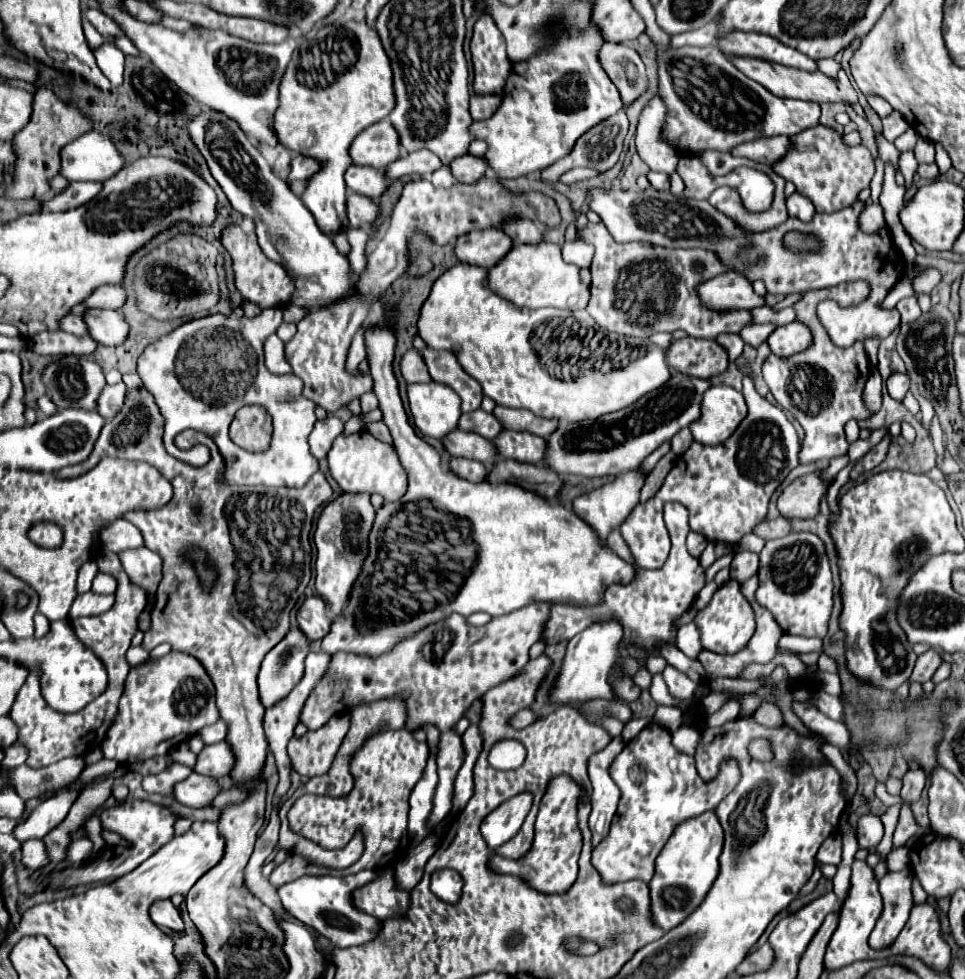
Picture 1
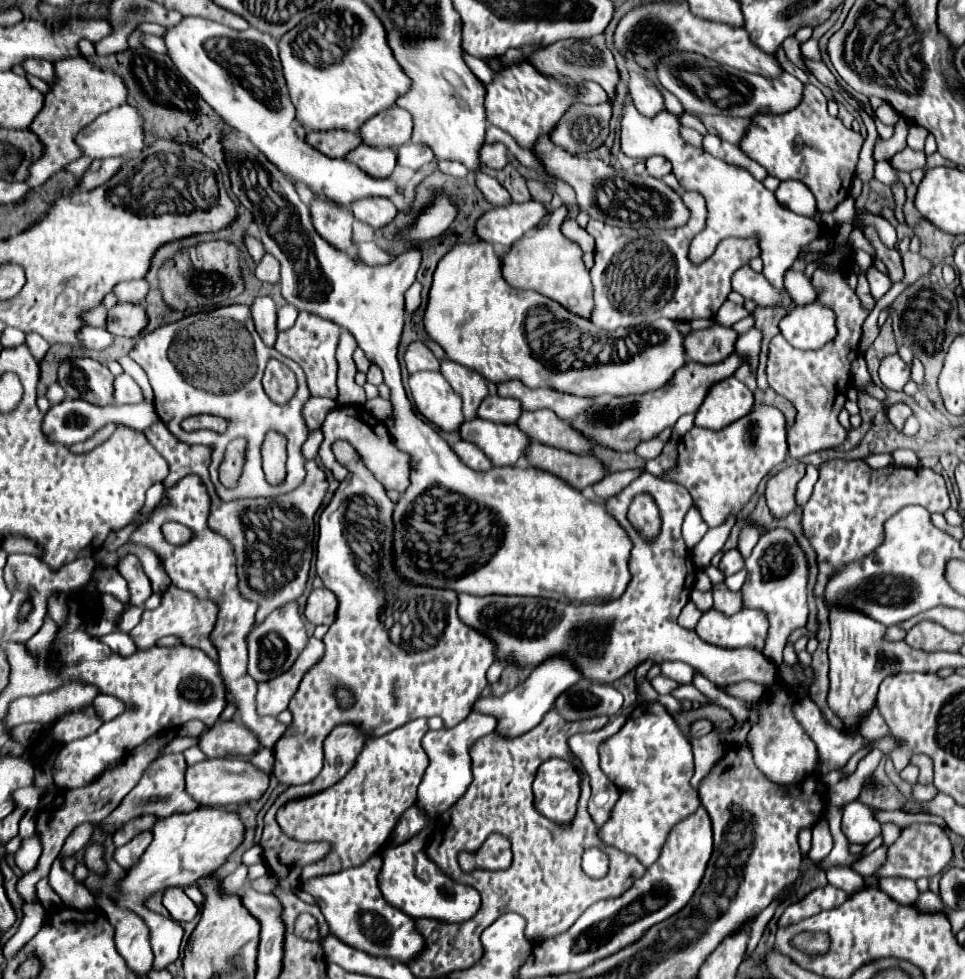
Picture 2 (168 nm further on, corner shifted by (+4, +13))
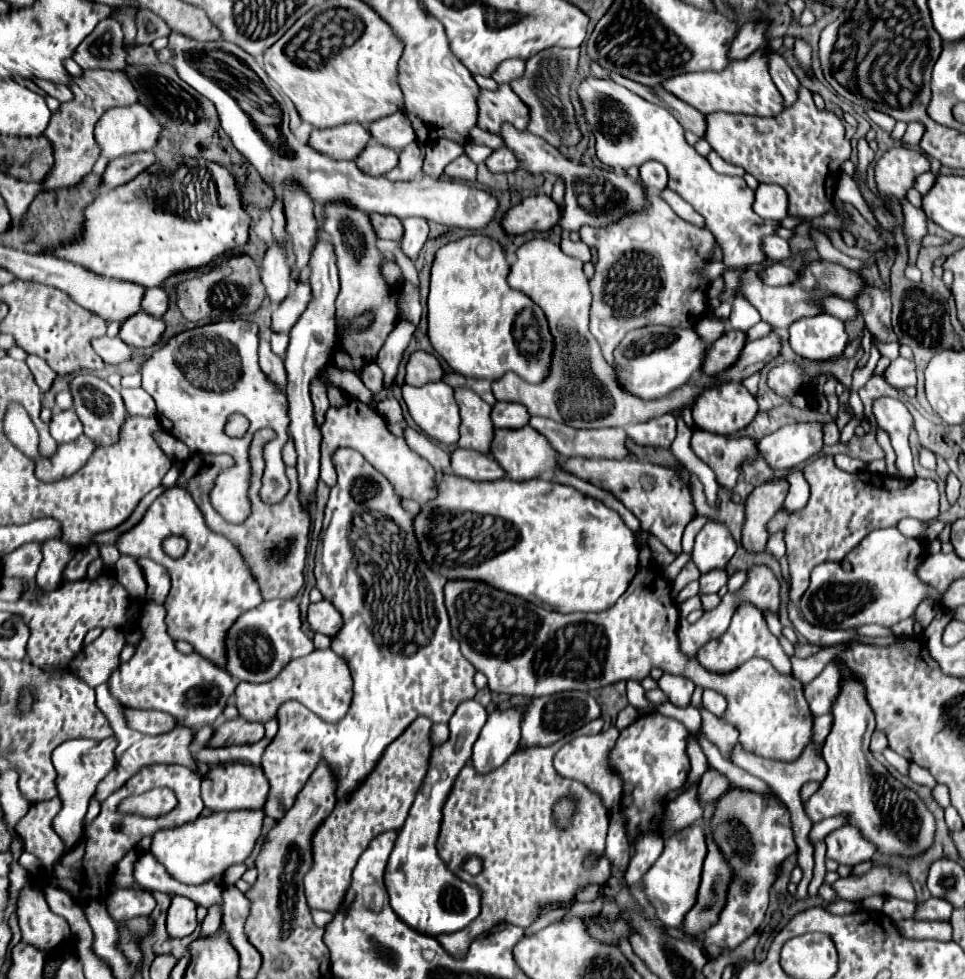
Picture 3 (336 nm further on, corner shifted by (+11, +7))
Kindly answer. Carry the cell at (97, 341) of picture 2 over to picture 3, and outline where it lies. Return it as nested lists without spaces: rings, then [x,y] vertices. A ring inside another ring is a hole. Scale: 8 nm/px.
[[[100,336],[100,338],[94,338],[90,344],[106,364],[118,364],[118,362],[130,360],[130,354],[132,354],[132,348],[124,344],[120,338]]]

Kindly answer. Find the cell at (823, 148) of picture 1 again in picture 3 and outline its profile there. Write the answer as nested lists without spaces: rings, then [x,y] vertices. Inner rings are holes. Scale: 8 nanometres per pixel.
[[[800,86],[798,100],[774,118],[716,112],[708,114],[706,122],[706,140],[726,162],[742,166],[764,184],[778,184],[788,190],[788,212],[792,216],[816,218],[830,212],[834,186],[840,178],[840,162],[850,158],[852,146],[844,138],[842,122],[828,110],[816,110],[810,90]]]

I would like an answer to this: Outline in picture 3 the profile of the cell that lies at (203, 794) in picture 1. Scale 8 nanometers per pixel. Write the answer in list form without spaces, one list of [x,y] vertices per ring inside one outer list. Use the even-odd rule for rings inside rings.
[[[230,762],[212,766],[202,776],[202,800],[204,806],[212,812],[218,810],[260,810],[268,796],[268,780],[260,766],[244,764],[244,762]]]

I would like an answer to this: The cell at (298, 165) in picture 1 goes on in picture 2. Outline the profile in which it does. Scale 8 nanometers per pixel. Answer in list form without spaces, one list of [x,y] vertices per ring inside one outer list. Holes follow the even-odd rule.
[[[309,130],[307,142],[331,158],[343,158],[347,152],[351,152],[361,144],[361,136],[359,132],[347,130],[329,130],[329,132]]]

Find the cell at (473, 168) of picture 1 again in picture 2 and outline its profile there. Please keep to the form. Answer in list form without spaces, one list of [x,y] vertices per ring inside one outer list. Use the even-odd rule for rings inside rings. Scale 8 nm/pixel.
[[[485,144],[481,148],[481,162],[493,170],[507,166],[507,148],[503,144]]]

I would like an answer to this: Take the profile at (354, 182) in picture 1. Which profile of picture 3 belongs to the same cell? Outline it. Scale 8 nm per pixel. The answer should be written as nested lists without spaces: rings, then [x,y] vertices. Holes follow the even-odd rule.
[[[370,140],[368,146],[362,150],[362,154],[354,162],[356,166],[360,166],[360,170],[364,170],[364,174],[384,176],[398,164],[398,152]]]

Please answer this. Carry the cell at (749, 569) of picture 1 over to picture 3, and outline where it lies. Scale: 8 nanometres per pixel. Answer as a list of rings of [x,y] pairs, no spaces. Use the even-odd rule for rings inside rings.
[[[724,568],[710,570],[700,576],[700,592],[718,592],[728,582],[728,572]]]

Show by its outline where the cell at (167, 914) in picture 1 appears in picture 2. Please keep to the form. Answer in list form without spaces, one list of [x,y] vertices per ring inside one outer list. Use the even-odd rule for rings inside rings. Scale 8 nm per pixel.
[[[169,888],[163,896],[163,904],[177,922],[191,922],[199,912],[199,906],[181,888]]]

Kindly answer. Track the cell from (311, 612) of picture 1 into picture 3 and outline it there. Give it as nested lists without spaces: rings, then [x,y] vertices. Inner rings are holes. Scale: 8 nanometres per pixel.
[[[320,600],[308,606],[308,624],[312,632],[320,632],[332,638],[342,626],[342,616],[328,600]]]

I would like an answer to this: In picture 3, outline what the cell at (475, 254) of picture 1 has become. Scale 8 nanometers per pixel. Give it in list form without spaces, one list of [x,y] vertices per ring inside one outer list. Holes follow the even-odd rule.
[[[536,194],[512,206],[502,218],[502,228],[506,234],[518,236],[528,232],[546,232],[556,222],[558,222],[558,206],[546,194]]]

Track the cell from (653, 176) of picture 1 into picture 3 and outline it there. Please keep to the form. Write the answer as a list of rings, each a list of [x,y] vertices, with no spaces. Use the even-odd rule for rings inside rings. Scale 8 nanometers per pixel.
[[[644,162],[640,166],[640,178],[650,192],[660,192],[668,184],[666,168],[660,162]]]

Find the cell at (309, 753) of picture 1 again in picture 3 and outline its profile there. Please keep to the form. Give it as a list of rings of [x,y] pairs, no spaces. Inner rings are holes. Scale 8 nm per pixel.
[[[168,488],[148,508],[144,518],[128,530],[116,544],[120,554],[138,558],[146,556],[162,564],[170,578],[172,588],[164,602],[166,626],[172,640],[186,640],[198,654],[208,658],[220,668],[226,668],[226,636],[232,624],[248,610],[262,602],[256,580],[252,578],[240,552],[222,534],[214,534],[204,526],[200,508],[192,502],[192,496],[184,488]],[[178,534],[188,538],[188,550],[182,558],[174,560],[162,550],[162,538]]]

